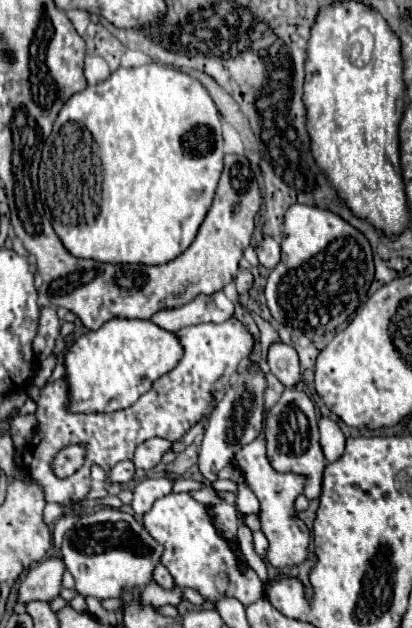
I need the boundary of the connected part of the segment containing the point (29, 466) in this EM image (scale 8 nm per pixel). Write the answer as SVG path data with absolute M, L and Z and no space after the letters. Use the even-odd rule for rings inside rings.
M230 318L222 324L188 326L178 330L176 336L184 348L182 360L176 364L176 368L160 376L152 384L152 388L126 410L118 410L110 414L70 414L66 400L68 386L64 378L46 384L42 388L36 410L38 430L24 448L22 458L24 458L24 470L44 486L46 502L74 502L86 498L90 490L92 464L98 464L100 468L104 468L104 472L110 472L118 462L132 460L134 450L140 442L146 442L154 436L172 442L180 440L208 412L212 404L212 392L222 390L226 386L228 378L236 372L240 360L250 354L254 344L248 330L236 318ZM218 378L220 378L220 386L218 386ZM78 442L84 442L88 448L84 466L74 476L66 480L58 480L50 470L52 458L64 446Z

